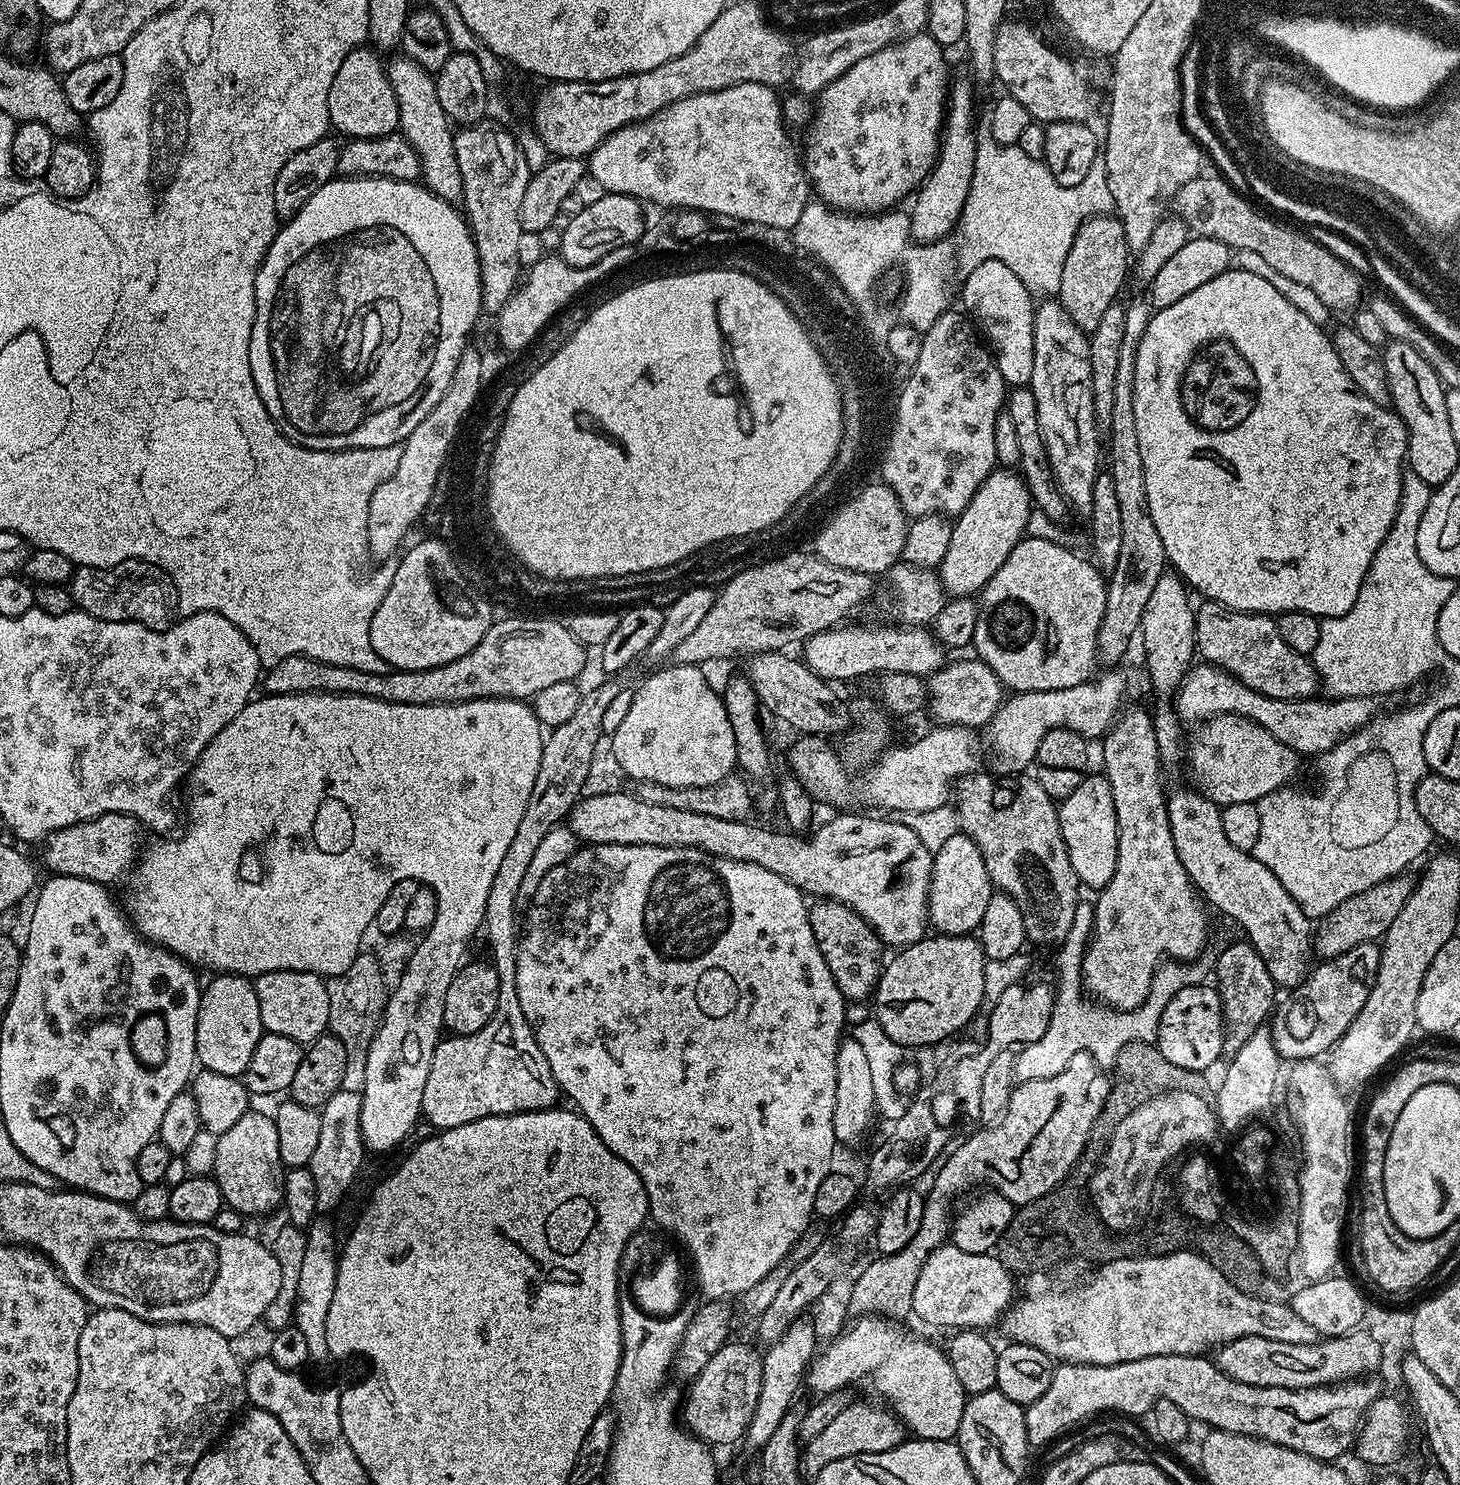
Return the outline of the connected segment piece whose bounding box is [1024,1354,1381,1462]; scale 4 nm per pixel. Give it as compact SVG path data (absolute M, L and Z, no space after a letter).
M1166 1354L1162 1357L1141 1358L1137 1361L1122 1362L1120 1365L1090 1365L1090 1364L1072 1364L1061 1363L1055 1369L1050 1378L1050 1386L1046 1388L1046 1394L1042 1394L1042 1398L1038 1398L1033 1404L1024 1408L1024 1417L1026 1418L1026 1434L1028 1435L1029 1445L1047 1446L1052 1443L1058 1436L1063 1436L1069 1430L1075 1429L1077 1426L1083 1425L1089 1418L1099 1417L1101 1414L1123 1414L1128 1418L1140 1418L1140 1415L1151 1413L1153 1406L1160 1400L1169 1400L1174 1402L1174 1406L1178 1406L1178 1410L1182 1410L1182 1414L1186 1414L1189 1421L1200 1424L1208 1424L1209 1429L1219 1430L1221 1432L1233 1432L1236 1436L1253 1436L1259 1440L1269 1440L1278 1446L1286 1446L1290 1450L1298 1450L1302 1454L1306 1454L1315 1460L1326 1460L1329 1462L1339 1461L1339 1456L1344 1451L1351 1449L1356 1443L1356 1436L1360 1433L1360 1424L1364 1421L1364 1415L1370 1410L1370 1406L1381 1395L1381 1381L1375 1375L1365 1375L1363 1378L1346 1380L1343 1383L1325 1383L1317 1388L1279 1388L1278 1386L1250 1386L1246 1382L1238 1382L1234 1378L1230 1378L1217 1366L1207 1355L1179 1356L1178 1354Z

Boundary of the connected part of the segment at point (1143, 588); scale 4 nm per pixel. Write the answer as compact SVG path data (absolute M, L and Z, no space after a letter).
M1147 299L1136 300L1132 305L1127 305L1124 308L1124 317L1126 318L1126 330L1122 330L1122 347L1120 354L1118 354L1118 371L1116 381L1114 382L1114 410L1110 410L1110 418L1106 422L1108 428L1108 436L1106 440L1106 471L1111 474L1114 482L1114 491L1118 497L1118 522L1120 523L1120 545L1118 546L1118 562L1110 570L1110 575L1107 577L1106 583L1108 585L1108 593L1106 594L1106 610L1102 614L1102 626L1098 628L1098 642L1096 643L1096 659L1104 666L1116 666L1120 659L1128 652L1128 647L1131 646L1132 640L1134 644L1134 637L1140 631L1140 623L1142 622L1142 614L1146 610L1146 602L1150 602L1150 593L1154 591L1154 586L1158 586L1158 578L1166 575L1166 557L1164 554L1164 547L1162 546L1162 538L1158 538L1158 529L1154 526L1154 518L1150 518L1150 502L1146 502L1146 474L1142 470L1142 450L1138 450L1138 429L1134 427L1134 366L1136 365L1136 355L1138 354L1138 346L1142 342L1142 334L1146 334L1146 326L1150 322L1154 309Z

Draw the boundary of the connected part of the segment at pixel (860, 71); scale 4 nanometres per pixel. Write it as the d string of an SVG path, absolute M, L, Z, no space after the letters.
M927 34L907 36L905 40L886 46L866 58L862 62L854 62L846 74L842 74L834 82L830 82L815 97L816 109L811 109L808 126L808 145L802 148L802 163L808 174L811 191L818 200L841 213L875 214L883 213L897 207L899 200L907 201L924 183L940 155L942 133L946 121L946 109L950 103L950 79L948 80L948 60L944 57L945 49L935 38Z

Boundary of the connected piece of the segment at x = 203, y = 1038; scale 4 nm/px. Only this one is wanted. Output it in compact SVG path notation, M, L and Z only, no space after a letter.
M220 974L201 991L196 1023L196 1059L205 1072L243 1077L254 1046L264 1037L255 983L246 976Z

